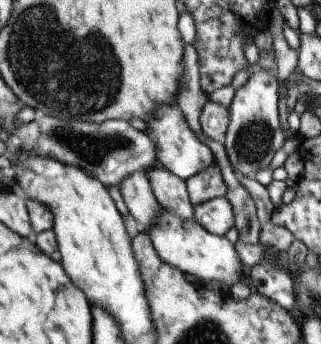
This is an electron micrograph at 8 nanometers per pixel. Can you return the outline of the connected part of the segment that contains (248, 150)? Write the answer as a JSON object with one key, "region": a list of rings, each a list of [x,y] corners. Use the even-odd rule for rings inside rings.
{"region":[[[257,72],[236,91],[230,107],[230,124],[224,144],[237,175],[253,178],[257,171],[269,169],[275,153],[285,145],[287,136],[279,121],[279,81],[273,74]]]}

